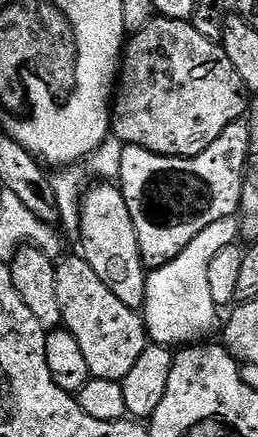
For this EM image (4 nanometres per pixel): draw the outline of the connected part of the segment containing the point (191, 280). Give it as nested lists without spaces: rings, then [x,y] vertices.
[[[222,217],[217,223],[209,223],[201,235],[169,263],[147,274],[145,299],[141,316],[147,326],[147,336],[154,344],[168,347],[186,347],[202,342],[215,329],[217,307],[209,292],[209,263],[221,247],[229,247],[240,240],[239,222],[235,217]]]

